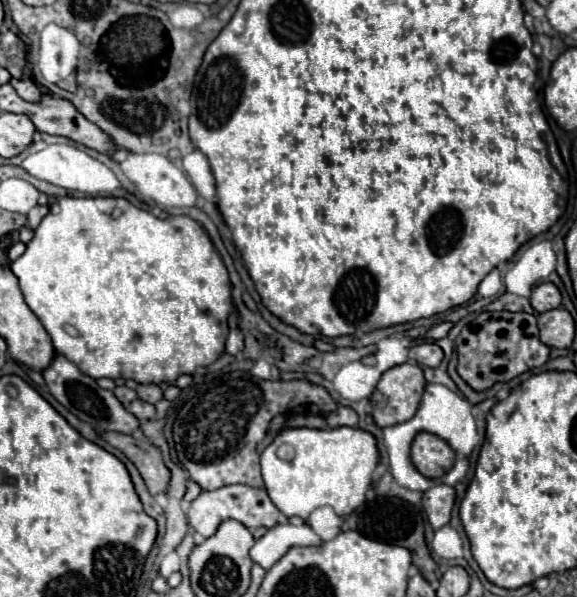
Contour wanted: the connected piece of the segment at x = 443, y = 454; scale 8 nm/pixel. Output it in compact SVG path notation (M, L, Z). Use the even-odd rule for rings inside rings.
M419 432L411 446L411 462L427 478L441 478L455 464L451 446L429 432Z

